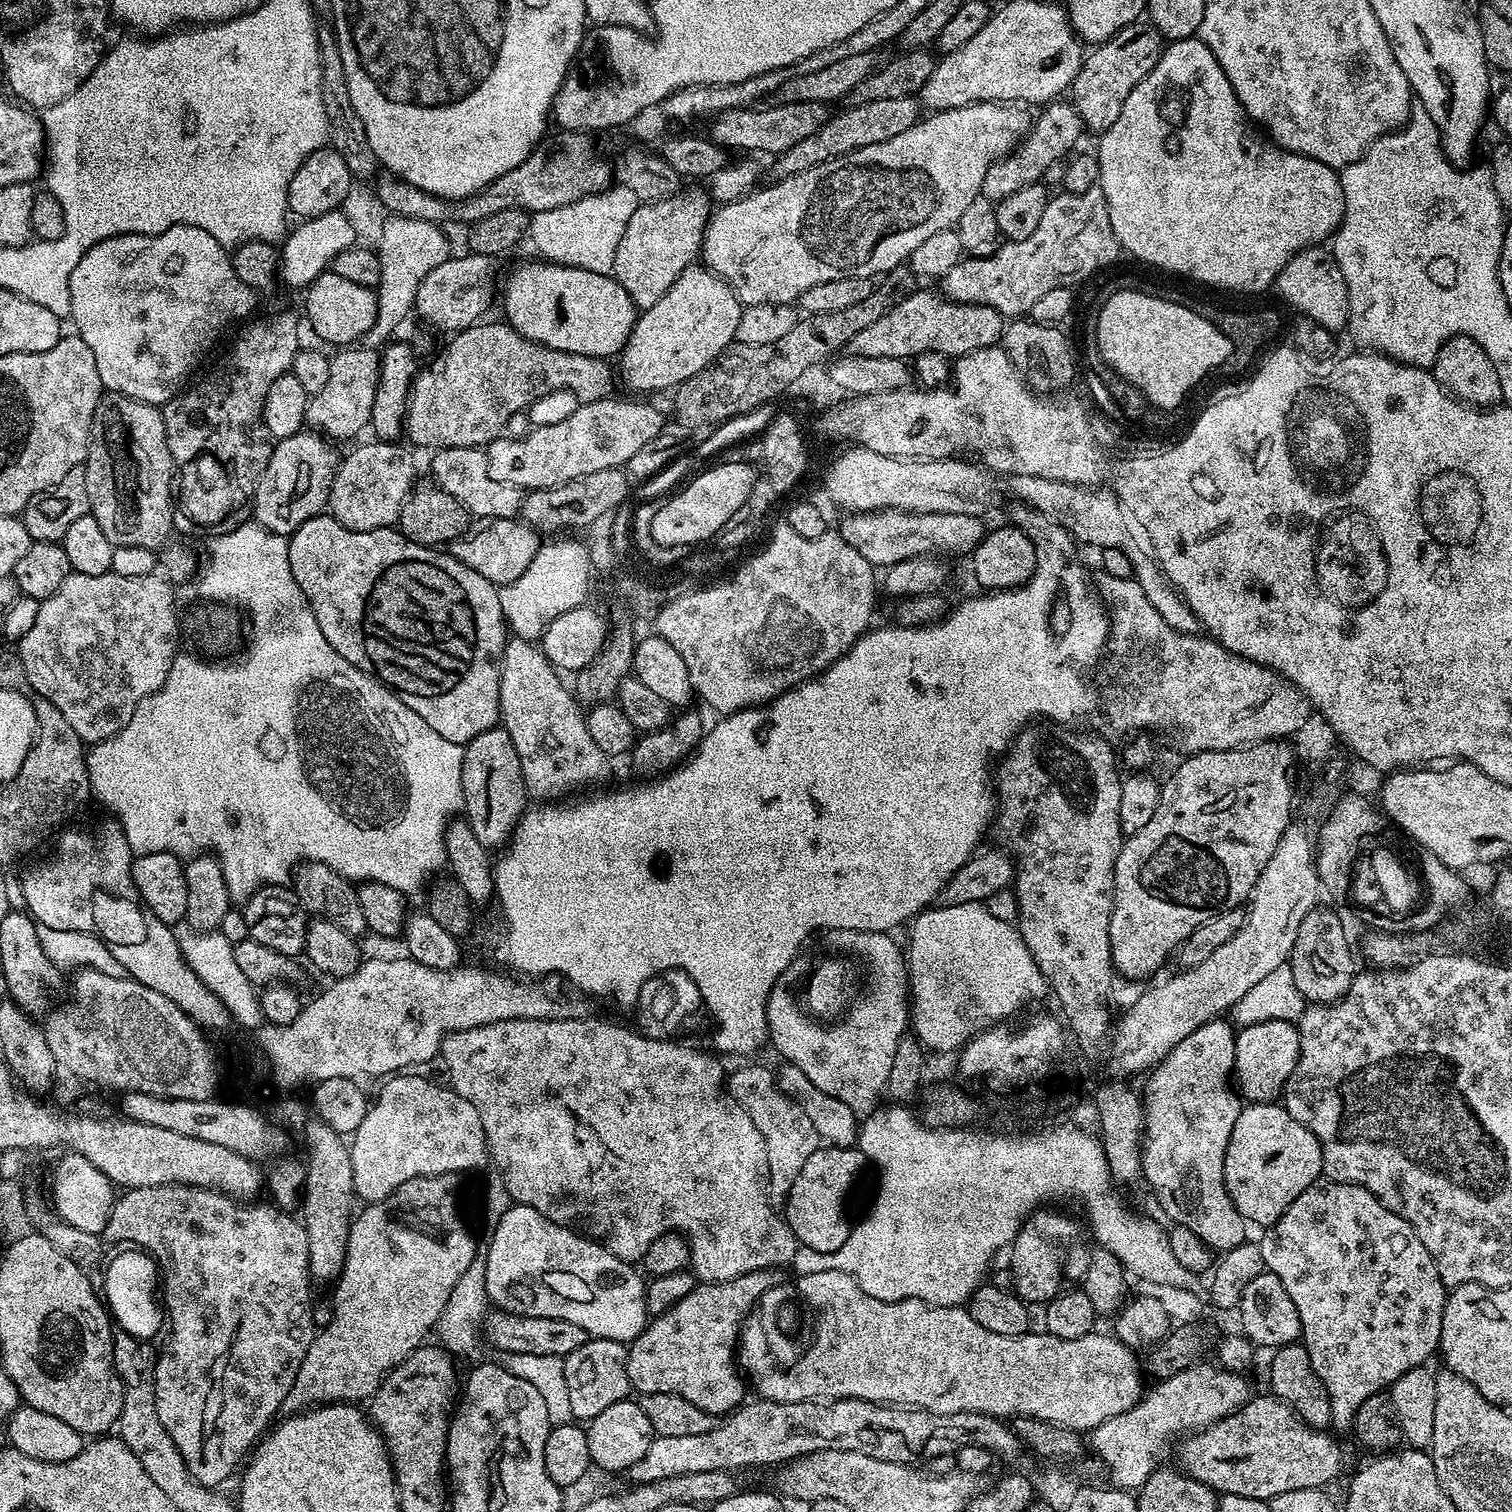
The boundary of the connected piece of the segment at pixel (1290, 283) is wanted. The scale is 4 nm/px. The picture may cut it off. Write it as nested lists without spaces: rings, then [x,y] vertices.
[[[1313,246],[1304,248],[1301,252],[1290,258],[1286,266],[1278,274],[1274,285],[1275,291],[1280,291],[1280,296],[1301,316],[1312,319],[1328,332],[1333,334],[1343,333],[1348,327],[1350,302],[1346,282],[1342,278],[1342,270],[1338,270],[1336,259],[1331,251],[1323,247]]]

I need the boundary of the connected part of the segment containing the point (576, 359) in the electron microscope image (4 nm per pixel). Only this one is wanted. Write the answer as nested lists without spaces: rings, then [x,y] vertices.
[[[473,323],[472,327],[464,328],[461,332],[455,333],[451,337],[452,340],[444,348],[444,353],[433,362],[429,368],[421,367],[417,371],[412,382],[412,393],[408,395],[408,414],[406,417],[406,436],[412,439],[414,443],[421,444],[424,448],[432,448],[431,450],[439,450],[441,448],[484,448],[492,443],[493,440],[501,439],[505,435],[504,427],[508,424],[511,416],[519,414],[523,408],[531,406],[535,400],[540,400],[543,396],[548,396],[551,392],[573,392],[577,396],[580,404],[589,404],[595,400],[602,400],[613,395],[612,392],[612,376],[614,380],[614,368],[612,368],[607,359],[598,356],[583,356],[582,354],[566,354],[565,352],[555,352],[544,347],[543,344],[534,344],[531,340],[524,339],[523,336],[512,331],[507,323],[500,324],[480,324]]]

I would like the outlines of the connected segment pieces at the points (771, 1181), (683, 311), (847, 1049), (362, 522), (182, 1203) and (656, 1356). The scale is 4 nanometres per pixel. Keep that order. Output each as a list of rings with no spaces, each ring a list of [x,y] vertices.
[[[744,1062],[741,1068],[736,1068],[727,1073],[726,1087],[733,1096],[750,1114],[750,1122],[758,1126],[762,1138],[766,1142],[766,1158],[768,1159],[768,1201],[773,1208],[780,1210],[788,1202],[790,1186],[794,1186],[794,1178],[806,1166],[806,1158],[822,1147],[818,1130],[806,1118],[802,1106],[798,1106],[789,1096],[780,1089],[777,1077],[768,1068],[760,1064]]]
[[[704,266],[687,268],[654,302],[636,317],[636,325],[618,357],[618,376],[632,392],[675,389],[707,368],[735,341],[742,305],[732,287]]]
[[[836,930],[831,933],[831,936],[834,947],[841,948],[842,951],[849,952],[852,956],[857,956],[868,967],[868,997],[858,1001],[856,1005],[853,1003],[850,1008],[852,1013],[841,1024],[828,1022],[825,1023],[828,1025],[823,1028],[820,1025],[823,1023],[817,1022],[811,1015],[802,1011],[797,993],[795,996],[784,985],[785,982],[792,984],[796,980],[797,969],[788,968],[784,971],[783,982],[777,982],[768,996],[766,1006],[768,1040],[776,1047],[781,1061],[798,1066],[798,1070],[802,1070],[802,1074],[806,1074],[806,1078],[810,1078],[810,1082],[814,1082],[814,1086],[822,1090],[822,1094],[830,1094],[830,1098],[838,1098],[838,1102],[844,1102],[857,1118],[863,1118],[869,1116],[881,1103],[880,1095],[882,1097],[885,1095],[890,1070],[894,1066],[894,1050],[898,1050],[898,1042],[905,1039],[906,1031],[910,1026],[908,966],[905,953],[902,948],[900,952],[899,946],[891,940],[893,937],[889,933]]]
[[[371,442],[356,448],[348,457],[339,461],[332,489],[328,491],[327,511],[346,530],[369,532],[379,528],[391,528],[397,523],[403,504],[411,496],[416,480],[416,464],[412,456],[396,442]]]
[[[167,1184],[149,1188],[130,1188],[123,1195],[121,1200],[119,1197],[112,1205],[112,1213],[102,1233],[103,1239],[109,1245],[112,1243],[118,1244],[116,1246],[139,1246],[154,1257],[162,1273],[162,1301],[166,1309],[166,1320],[169,1325],[172,1323],[172,1337],[169,1338],[160,1361],[155,1361],[154,1364],[158,1418],[162,1418],[162,1426],[166,1426],[170,1438],[174,1438],[174,1446],[178,1446],[194,1479],[208,1488],[216,1488],[235,1470],[236,1463],[240,1459],[241,1461],[245,1459],[244,1450],[248,1447],[251,1449],[265,1435],[266,1429],[273,1423],[272,1415],[283,1409],[286,1394],[290,1394],[290,1386],[294,1386],[298,1366],[302,1366],[302,1358],[306,1358],[306,1350],[310,1350],[314,1327],[312,1328],[312,1304],[308,1301],[310,1277],[306,1230],[297,1217],[295,1220],[292,1214],[271,1203],[268,1205],[256,1202],[249,1206],[211,1188]]]
[[[763,1268],[750,1274],[742,1274],[733,1280],[721,1284],[697,1283],[696,1288],[682,1302],[675,1304],[655,1317],[644,1329],[641,1336],[631,1341],[628,1348],[628,1383],[637,1393],[669,1392],[686,1398],[686,1402],[694,1402],[702,1410],[706,1410],[716,1417],[723,1417],[745,1403],[745,1377],[738,1371],[738,1345],[740,1330],[744,1321],[755,1308],[758,1301],[772,1288],[781,1283],[779,1271]]]

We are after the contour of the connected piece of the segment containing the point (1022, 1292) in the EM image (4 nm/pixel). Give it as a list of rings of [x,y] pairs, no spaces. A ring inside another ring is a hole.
[[[1037,1210],[1024,1222],[1020,1233],[1012,1239],[1012,1284],[1015,1292],[1029,1306],[1043,1306],[1056,1297],[1061,1291],[1060,1284],[1060,1247],[1067,1240],[1076,1236],[1076,1224],[1060,1212],[1048,1213],[1048,1210]]]

